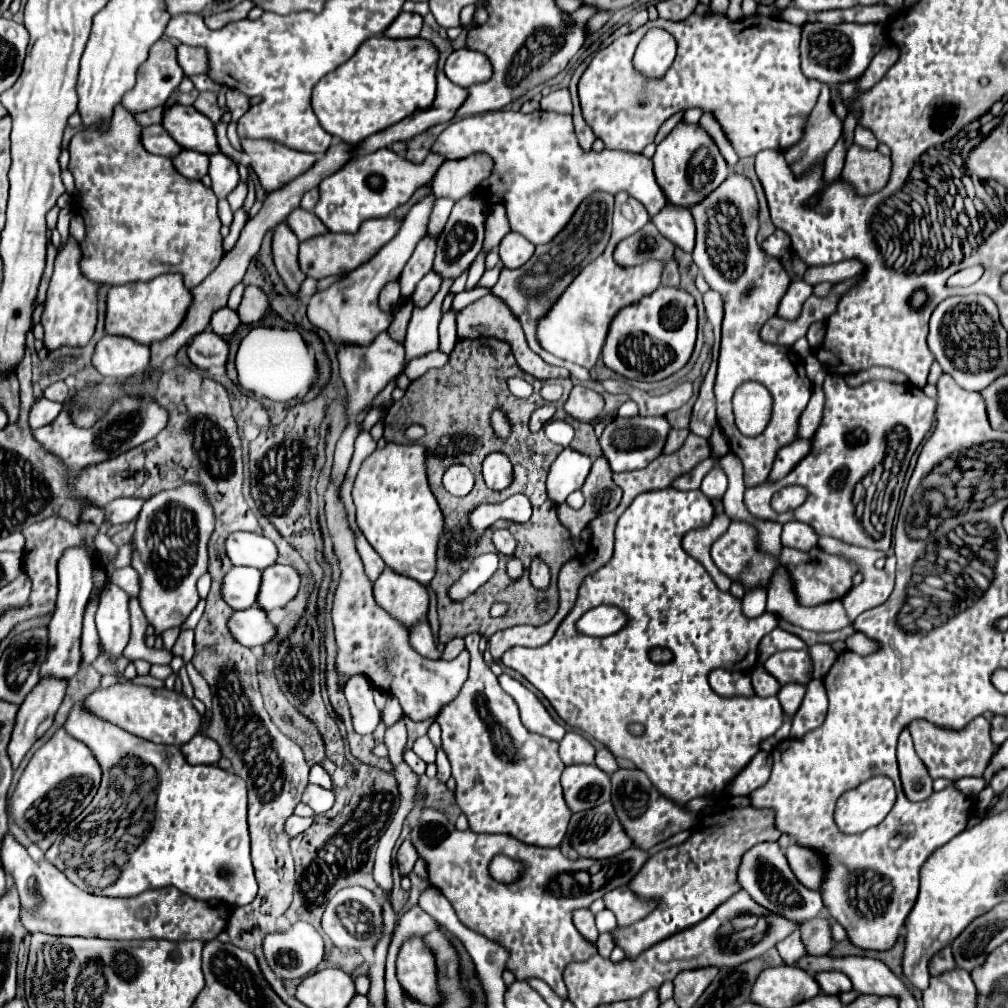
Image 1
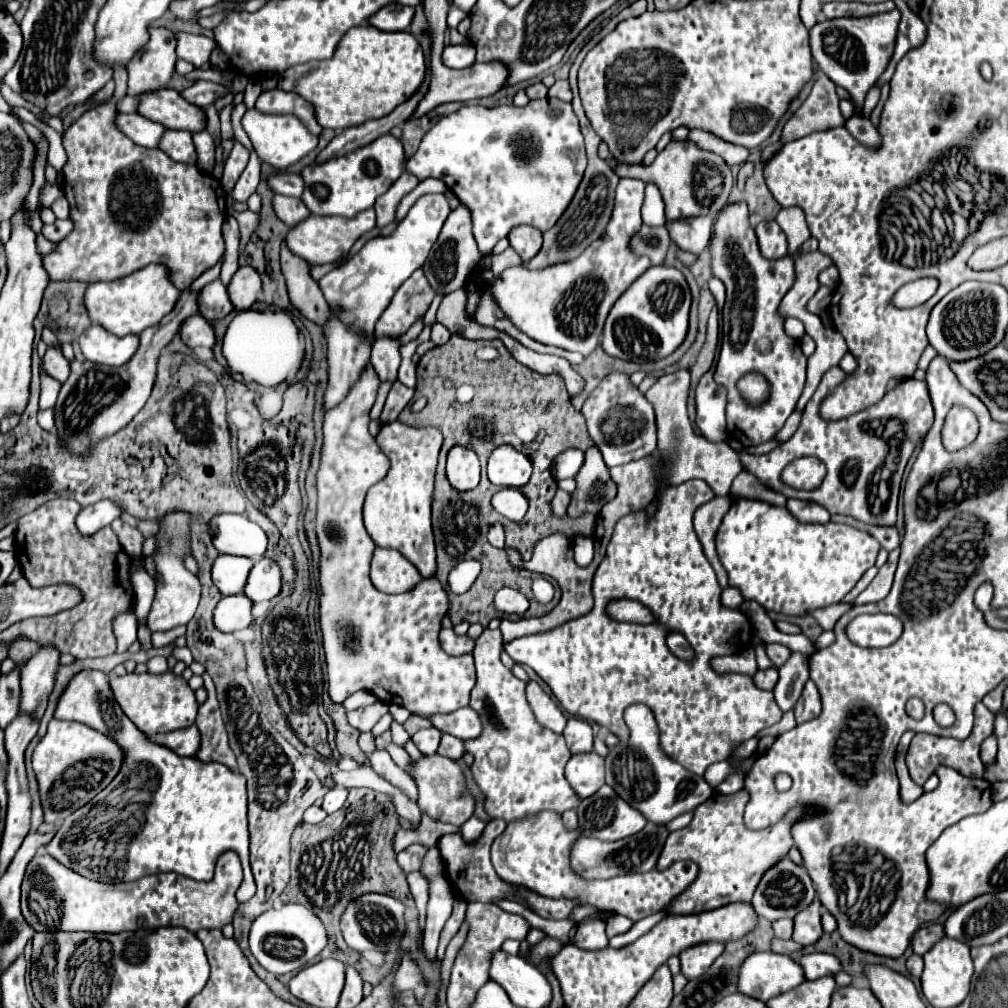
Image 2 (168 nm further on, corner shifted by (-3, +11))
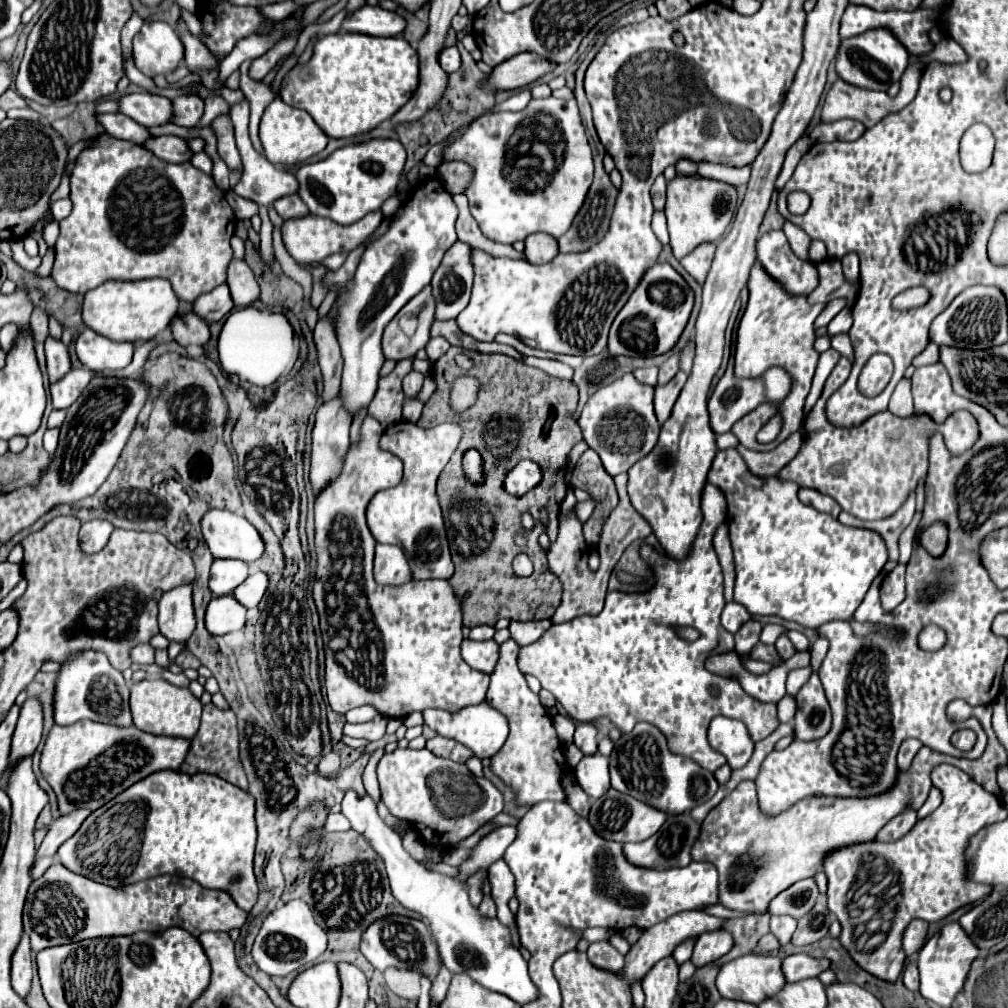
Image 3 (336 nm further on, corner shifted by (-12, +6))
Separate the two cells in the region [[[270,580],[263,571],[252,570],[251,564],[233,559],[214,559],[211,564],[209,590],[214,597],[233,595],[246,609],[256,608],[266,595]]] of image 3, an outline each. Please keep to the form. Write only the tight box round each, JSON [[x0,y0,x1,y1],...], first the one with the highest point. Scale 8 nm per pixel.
[[209,559,251,597],[232,570,269,609]]

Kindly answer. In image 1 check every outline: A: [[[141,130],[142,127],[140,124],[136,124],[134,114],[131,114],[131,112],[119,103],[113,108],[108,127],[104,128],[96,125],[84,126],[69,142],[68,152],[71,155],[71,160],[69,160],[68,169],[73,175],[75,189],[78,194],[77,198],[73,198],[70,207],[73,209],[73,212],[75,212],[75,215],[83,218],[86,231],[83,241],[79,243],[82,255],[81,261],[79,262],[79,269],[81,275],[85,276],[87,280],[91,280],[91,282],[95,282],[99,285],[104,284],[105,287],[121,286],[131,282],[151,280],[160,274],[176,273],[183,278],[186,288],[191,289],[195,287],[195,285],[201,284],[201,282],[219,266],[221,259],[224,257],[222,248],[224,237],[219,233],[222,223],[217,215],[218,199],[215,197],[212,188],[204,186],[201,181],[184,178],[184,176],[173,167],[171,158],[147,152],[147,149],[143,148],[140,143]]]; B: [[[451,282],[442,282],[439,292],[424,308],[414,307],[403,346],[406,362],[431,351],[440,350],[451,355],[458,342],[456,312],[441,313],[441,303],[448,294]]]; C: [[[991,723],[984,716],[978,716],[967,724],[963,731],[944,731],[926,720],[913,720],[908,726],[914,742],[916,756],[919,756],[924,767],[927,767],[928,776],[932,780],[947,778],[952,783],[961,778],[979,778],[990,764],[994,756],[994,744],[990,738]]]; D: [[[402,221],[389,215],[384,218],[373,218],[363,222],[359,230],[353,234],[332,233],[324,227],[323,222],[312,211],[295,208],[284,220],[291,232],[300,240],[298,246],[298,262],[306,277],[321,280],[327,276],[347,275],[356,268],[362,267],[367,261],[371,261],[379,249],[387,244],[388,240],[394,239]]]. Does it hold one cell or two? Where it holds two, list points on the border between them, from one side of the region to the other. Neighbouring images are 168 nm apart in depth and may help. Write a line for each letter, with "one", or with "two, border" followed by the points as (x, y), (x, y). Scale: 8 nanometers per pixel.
A: one
B: two, border (442, 315), (437, 327), (436, 342), (438, 348)
C: one
D: two, border (328, 232), (308, 237), (300, 242)

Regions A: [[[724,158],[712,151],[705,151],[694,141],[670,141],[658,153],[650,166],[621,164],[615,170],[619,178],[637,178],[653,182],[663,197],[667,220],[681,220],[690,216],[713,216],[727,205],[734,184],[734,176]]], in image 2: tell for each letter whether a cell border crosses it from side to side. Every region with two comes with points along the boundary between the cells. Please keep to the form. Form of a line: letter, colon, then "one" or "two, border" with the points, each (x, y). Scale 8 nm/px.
A: one

